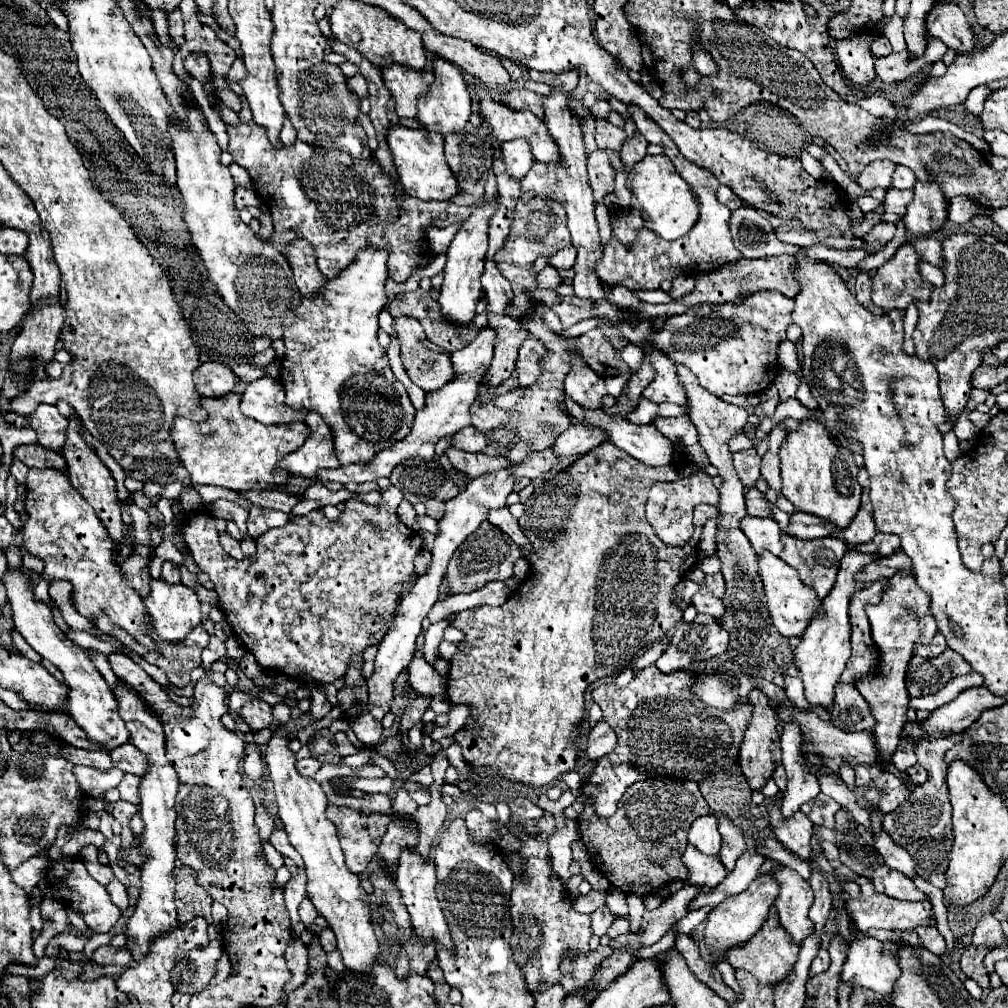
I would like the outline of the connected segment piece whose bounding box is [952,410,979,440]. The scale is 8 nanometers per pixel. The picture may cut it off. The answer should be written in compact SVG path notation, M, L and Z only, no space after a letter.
M964 410L964 412L960 414L960 418L958 418L958 424L954 424L954 428L952 428L959 440L973 439L979 432L972 422L968 420L968 414L970 414L970 412Z

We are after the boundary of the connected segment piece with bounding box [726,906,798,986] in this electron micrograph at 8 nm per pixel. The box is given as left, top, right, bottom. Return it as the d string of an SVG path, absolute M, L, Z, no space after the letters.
M772 906L770 916L764 922L764 926L750 940L746 940L746 944L742 944L742 948L732 948L730 952L726 952L726 960L734 968L742 968L742 970L750 972L752 976L756 976L762 986L768 986L768 984L774 986L782 978L786 978L790 974L790 970L794 968L794 964L798 960L798 946L790 942L788 932L778 924L776 908Z

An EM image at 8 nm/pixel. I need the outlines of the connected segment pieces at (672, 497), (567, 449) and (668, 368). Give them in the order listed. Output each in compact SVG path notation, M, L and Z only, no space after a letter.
M696 472L688 478L678 478L674 482L658 482L652 486L650 496L648 496L648 504L646 504L646 520L652 524L654 532L660 536L660 540L668 546L676 546L676 544L686 544L692 534L694 534L694 526L692 526L692 510L696 504L719 504L720 494L718 488L712 484L712 478L704 472Z
M572 424L562 436L558 436L556 444L552 446L552 452L556 456L578 456L594 450L606 442L606 436L598 432L598 428L590 428L584 424Z
M648 346L644 348L644 352L646 352L646 360L656 368L656 378L650 382L650 386L646 386L642 398L656 404L672 402L688 410L688 396L678 380L674 362L668 356L662 356L660 352L650 352Z

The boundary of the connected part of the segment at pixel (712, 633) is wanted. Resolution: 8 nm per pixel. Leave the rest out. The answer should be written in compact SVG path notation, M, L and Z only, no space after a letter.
M698 614L694 622L680 622L672 630L672 642L656 660L656 666L660 672L674 672L720 656L728 648L728 636L718 618Z

